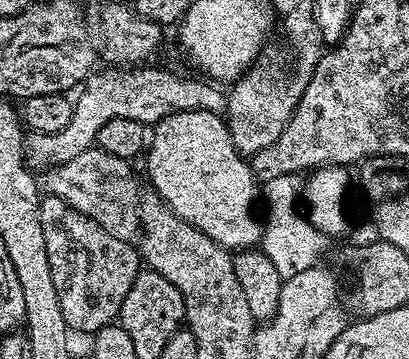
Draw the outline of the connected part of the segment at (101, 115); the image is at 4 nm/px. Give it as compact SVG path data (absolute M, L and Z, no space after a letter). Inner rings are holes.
M109 66L94 71L80 89L81 97L73 100L71 122L58 132L30 131L25 137L25 158L34 169L45 170L54 164L69 162L88 148L94 147L99 130L111 122L111 118L131 118L146 126L158 124L176 112L183 110L207 110L224 113L227 99L216 83L205 78L184 80L165 68L150 66ZM41 168L41 169L40 169Z

